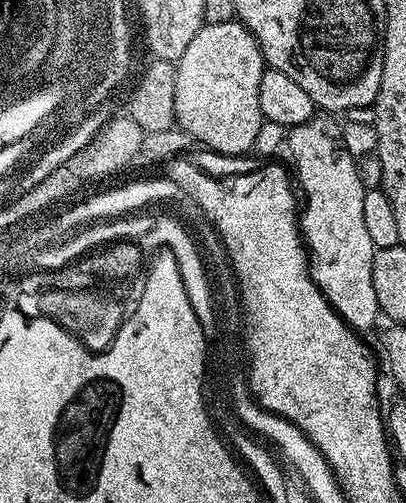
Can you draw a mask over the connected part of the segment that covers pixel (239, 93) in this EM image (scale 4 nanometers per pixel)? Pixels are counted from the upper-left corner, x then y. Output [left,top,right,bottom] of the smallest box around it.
[175,20,266,154]

